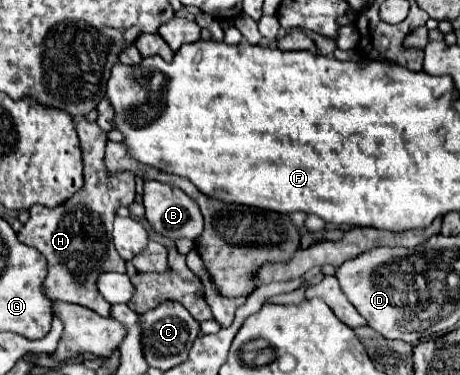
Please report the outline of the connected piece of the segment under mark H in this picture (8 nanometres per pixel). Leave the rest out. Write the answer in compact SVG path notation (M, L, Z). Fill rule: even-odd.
M77 122L77 134L81 140L83 164L85 164L85 186L71 196L67 202L47 208L33 206L29 220L17 232L19 242L35 246L49 262L49 274L45 278L45 294L53 302L71 302L95 310L101 316L109 316L111 304L103 300L97 290L97 278L103 272L125 272L125 260L113 246L113 218L117 208L129 206L135 200L135 176L133 172L109 172L105 168L105 144L107 132L95 122Z

